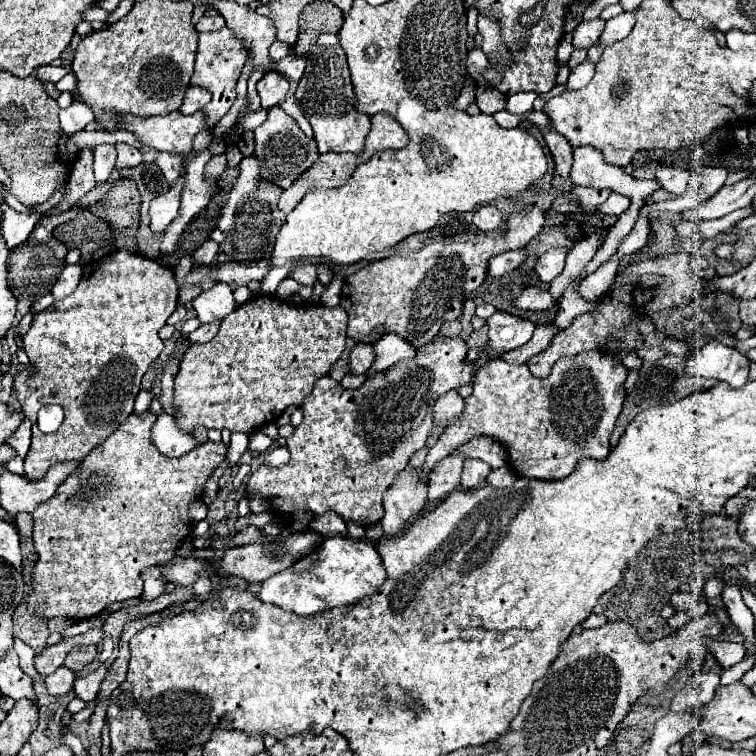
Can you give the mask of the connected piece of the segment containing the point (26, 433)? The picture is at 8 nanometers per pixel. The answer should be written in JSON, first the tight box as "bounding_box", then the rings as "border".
{"bounding_box":[6,418,32,458],"border":[[[26,418],[26,420],[18,426],[18,430],[14,432],[14,436],[10,436],[10,440],[6,440],[6,444],[8,444],[10,448],[14,448],[16,454],[18,454],[20,458],[24,458],[24,456],[28,454],[28,448],[30,448],[30,436],[32,436],[30,428],[32,428],[32,422]]]}

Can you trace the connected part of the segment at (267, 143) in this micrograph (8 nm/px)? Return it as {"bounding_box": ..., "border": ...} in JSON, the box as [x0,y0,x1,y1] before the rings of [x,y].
{"bounding_box":[254,106,320,188],"border":[[[280,106],[270,108],[266,122],[258,128],[258,132],[254,132],[256,136],[256,148],[254,148],[254,156],[260,162],[262,168],[262,178],[270,180],[272,184],[280,186],[280,188],[288,188],[300,174],[304,174],[314,160],[320,156],[318,154],[318,146],[312,138],[308,138],[300,126],[296,124],[294,118],[290,118]]]}

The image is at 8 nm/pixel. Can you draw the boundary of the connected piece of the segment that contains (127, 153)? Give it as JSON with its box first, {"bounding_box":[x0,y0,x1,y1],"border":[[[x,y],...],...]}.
{"bounding_box":[116,144,142,168],"border":[[[116,144],[116,152],[118,152],[116,168],[132,168],[138,162],[142,162],[142,152],[138,152],[128,144]]]}

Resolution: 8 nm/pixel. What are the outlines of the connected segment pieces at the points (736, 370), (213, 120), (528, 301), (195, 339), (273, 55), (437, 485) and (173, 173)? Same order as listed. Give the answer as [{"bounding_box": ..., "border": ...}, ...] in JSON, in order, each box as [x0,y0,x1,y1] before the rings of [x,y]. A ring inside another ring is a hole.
[{"bounding_box":[686,340,750,388],"border":[[[714,340],[706,342],[700,348],[700,354],[686,362],[688,374],[724,380],[732,388],[740,388],[748,382],[748,366],[750,360],[744,354]]]},{"bounding_box":[192,26,248,130],"border":[[[224,26],[218,32],[200,34],[196,66],[194,66],[194,74],[192,74],[192,84],[194,86],[204,86],[204,88],[208,88],[212,92],[212,100],[202,110],[202,112],[206,112],[208,130],[212,130],[220,122],[220,118],[232,108],[232,104],[236,100],[236,82],[240,78],[242,66],[246,64],[246,58],[248,58],[248,54],[246,54],[244,42],[238,40],[230,28]]]},{"bounding_box":[514,286,556,310],"border":[[[530,286],[522,292],[522,296],[514,304],[524,310],[548,310],[556,304],[556,300],[548,294],[548,290],[538,288],[538,286]]]},{"bounding_box":[188,324,220,344],"border":[[[202,324],[198,330],[194,330],[194,332],[188,334],[188,340],[190,340],[192,344],[206,344],[206,342],[210,342],[212,336],[218,332],[218,326],[220,326],[220,324]]]},{"bounding_box":[270,40,290,62],"border":[[[278,40],[270,46],[270,60],[272,60],[272,62],[278,62],[280,58],[284,58],[284,56],[288,56],[288,54],[290,54],[290,46],[286,46],[286,44],[278,42]]]},{"bounding_box":[428,454,464,502],"border":[[[449,454],[440,460],[432,470],[428,480],[428,502],[444,500],[452,490],[460,486],[460,472],[462,472],[464,456]]]},{"bounding_box":[156,152,184,184],"border":[[[164,152],[158,154],[156,164],[158,164],[160,172],[164,174],[166,182],[170,182],[170,184],[174,184],[174,182],[178,180],[178,176],[180,176],[180,172],[182,172],[182,168],[184,168],[182,156],[170,156],[170,154],[164,154]]]}]

